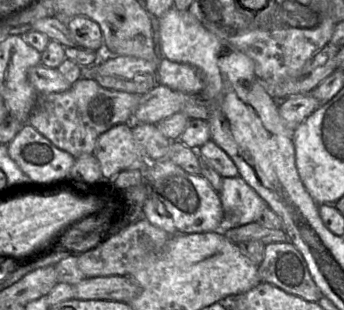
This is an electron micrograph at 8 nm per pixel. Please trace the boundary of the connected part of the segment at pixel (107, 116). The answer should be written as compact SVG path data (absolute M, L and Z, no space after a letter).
M81 77L64 92L39 93L28 118L28 124L56 147L68 152L76 159L83 154L94 154L98 137L113 126L132 123L132 115L141 96L107 89L92 78Z

